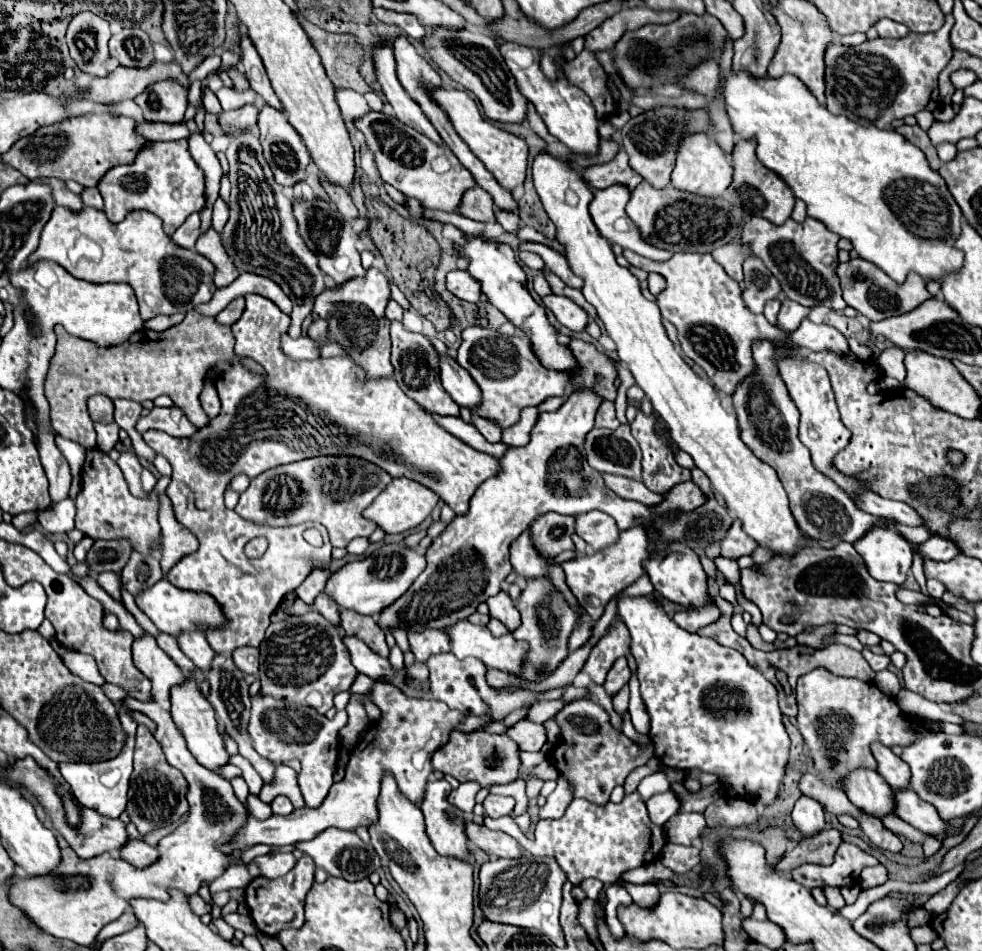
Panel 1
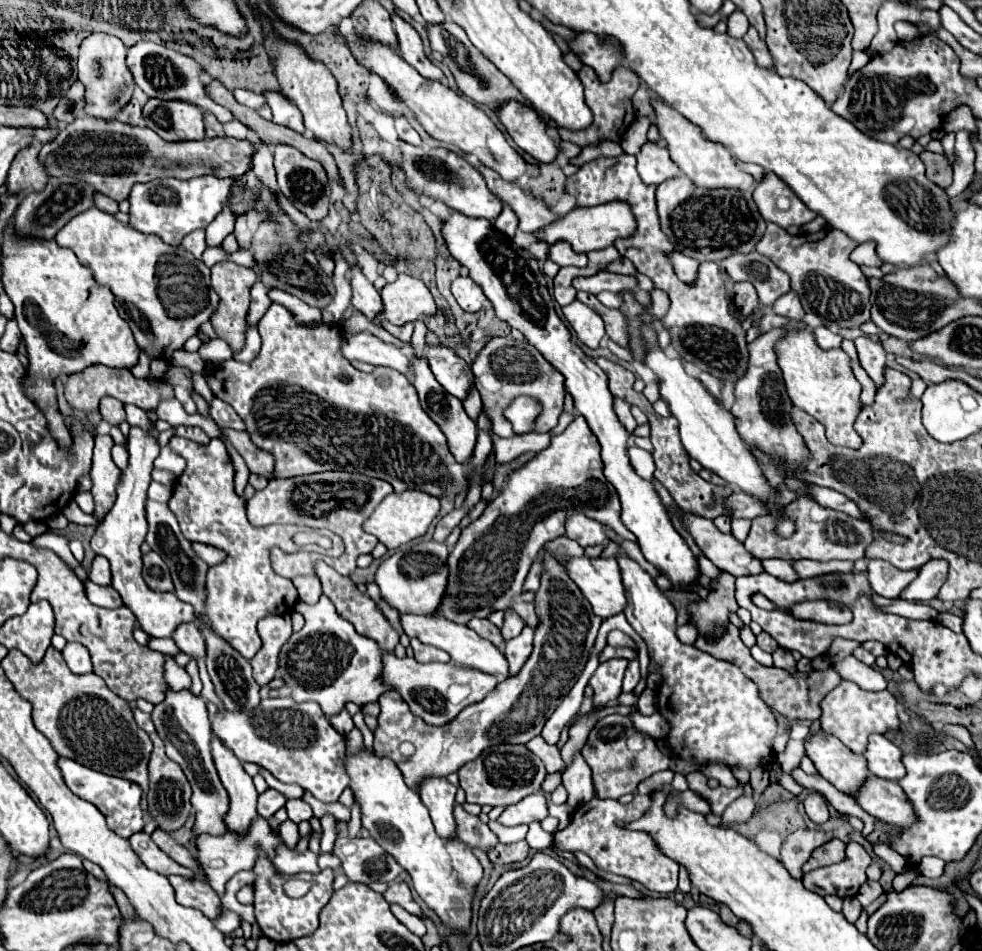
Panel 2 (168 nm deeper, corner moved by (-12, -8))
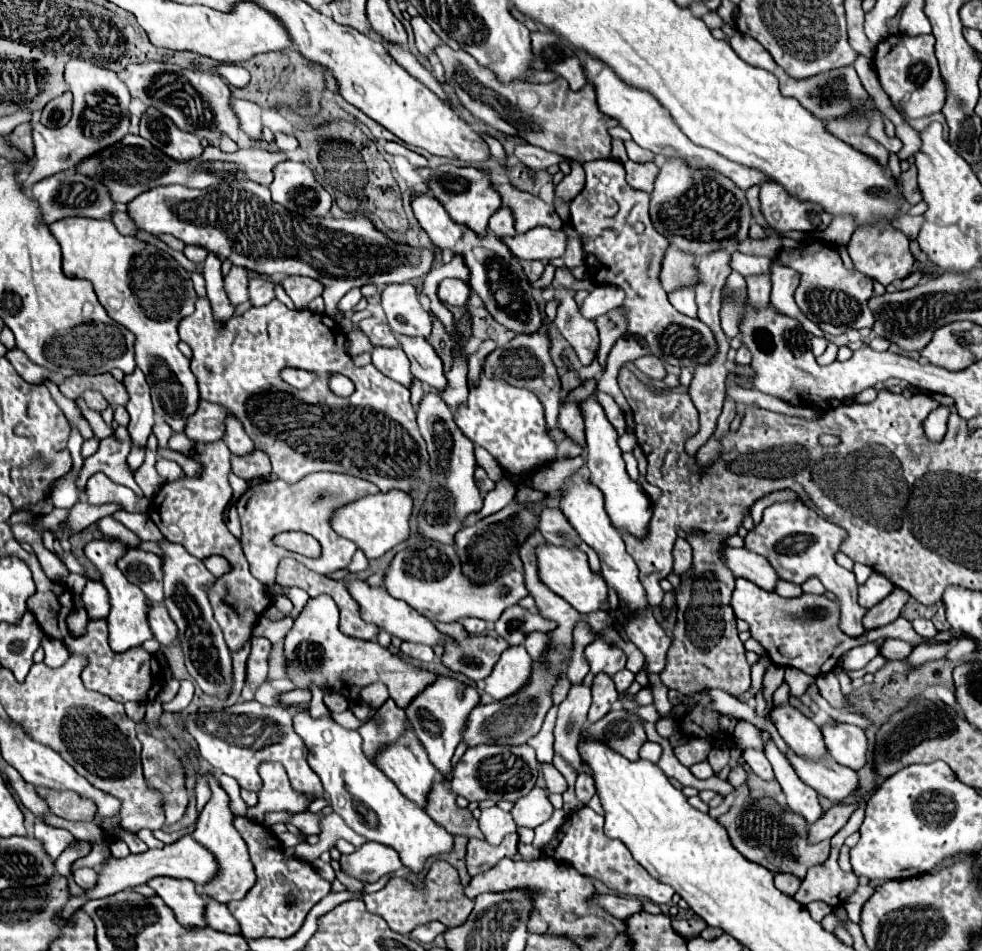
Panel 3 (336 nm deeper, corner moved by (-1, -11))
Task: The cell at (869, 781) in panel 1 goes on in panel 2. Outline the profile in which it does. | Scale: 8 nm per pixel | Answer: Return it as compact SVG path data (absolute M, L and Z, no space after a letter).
M818 731L804 741L806 755L816 765L818 773L828 779L838 791L850 795L856 785L870 775L866 761L842 745L834 735Z

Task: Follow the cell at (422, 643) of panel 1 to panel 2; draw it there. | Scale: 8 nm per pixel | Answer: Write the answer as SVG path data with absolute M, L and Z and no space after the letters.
M416 639L410 641L412 649L414 649L414 659L420 661L420 663L428 663L428 661L450 661L448 653L444 653L442 649L438 647L432 647L432 645L424 645Z

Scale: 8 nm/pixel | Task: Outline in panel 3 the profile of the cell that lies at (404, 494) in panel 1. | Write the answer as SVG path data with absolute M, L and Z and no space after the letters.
M389 490L389 492L379 492L365 496L361 500L355 500L353 504L337 510L333 514L331 526L333 530L343 536L353 540L369 560L383 556L387 550L393 546L405 542L409 538L409 518L413 514L413 498L407 492L401 490Z

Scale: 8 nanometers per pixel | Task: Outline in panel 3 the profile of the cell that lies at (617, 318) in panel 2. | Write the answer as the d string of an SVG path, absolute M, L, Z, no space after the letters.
M651 354L633 360L633 364L635 364L643 374L647 374L647 376L651 376L651 378L655 378L655 380L663 380L665 374L667 374L667 372L663 370L661 360L659 360L657 356L651 356Z

